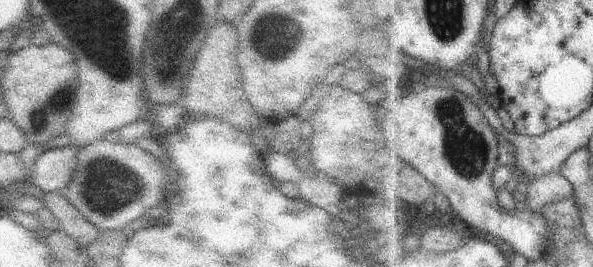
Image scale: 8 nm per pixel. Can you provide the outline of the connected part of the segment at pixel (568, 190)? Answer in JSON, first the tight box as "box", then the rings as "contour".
{"box":[526,173,577,213],"contour":[[[549,173],[540,177],[526,178],[529,183],[527,200],[529,208],[542,213],[546,204],[560,203],[570,197],[575,197],[577,189],[561,173]]]}

